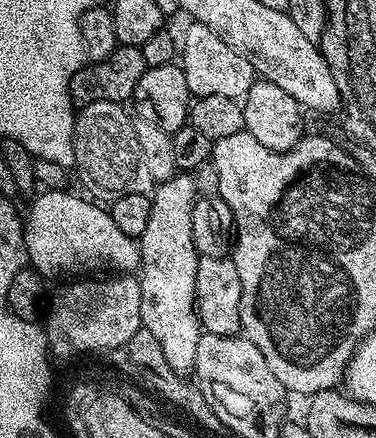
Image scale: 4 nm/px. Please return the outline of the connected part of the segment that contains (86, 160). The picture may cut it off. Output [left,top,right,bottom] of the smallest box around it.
[74,101,153,199]

